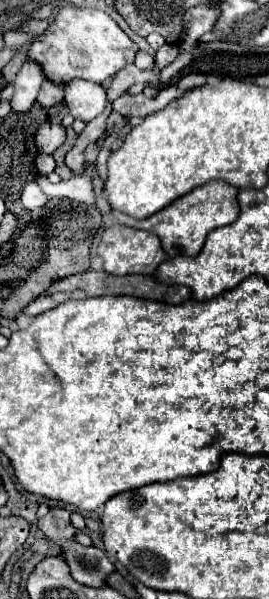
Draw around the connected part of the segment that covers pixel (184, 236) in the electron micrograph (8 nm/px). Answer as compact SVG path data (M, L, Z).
M209 182L205 186L199 186L195 190L191 190L189 194L177 198L175 202L171 202L167 208L159 210L157 214L145 218L145 220L135 220L123 212L117 212L111 208L111 214L117 218L119 224L123 226L131 226L137 230L147 230L159 236L163 250L167 252L169 258L173 256L197 256L199 250L203 248L203 242L207 238L207 234L219 226L231 224L237 216L239 216L239 204L237 204L237 188L229 186L227 182Z

